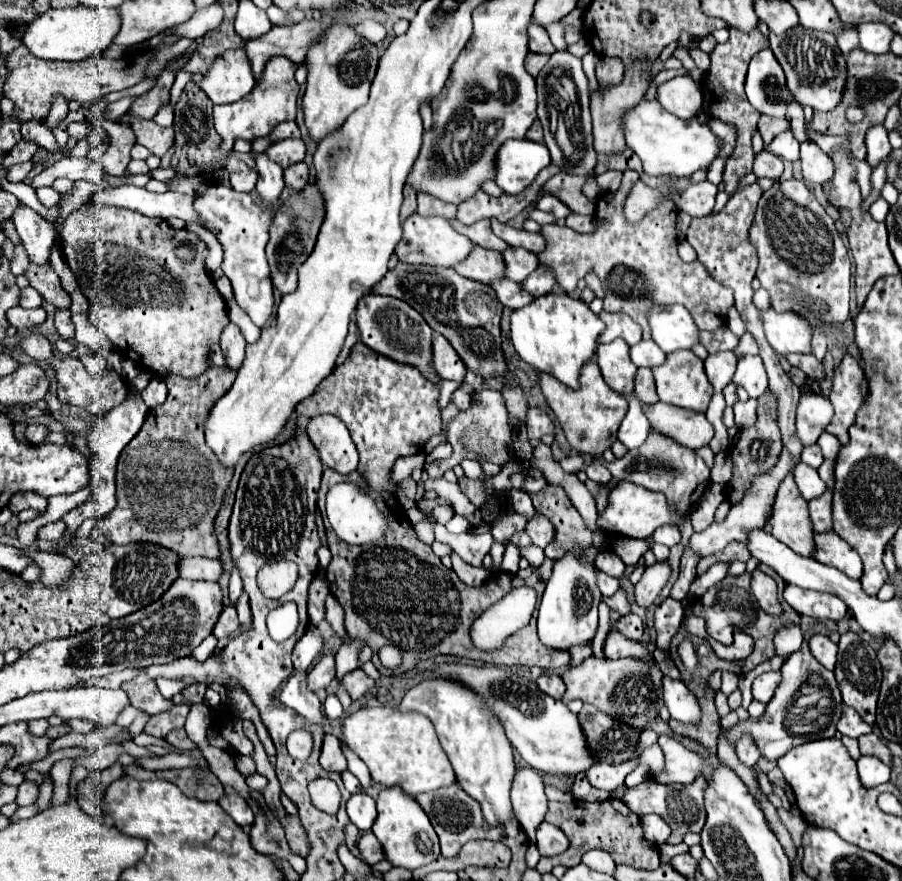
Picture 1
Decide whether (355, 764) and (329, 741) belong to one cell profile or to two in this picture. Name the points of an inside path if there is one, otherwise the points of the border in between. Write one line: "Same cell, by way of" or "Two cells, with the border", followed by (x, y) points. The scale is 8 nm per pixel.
Two cells, with the border (341, 741), (340, 746), (343, 750), (343, 753), (345, 754), (345, 757), (347, 758), (348, 770)

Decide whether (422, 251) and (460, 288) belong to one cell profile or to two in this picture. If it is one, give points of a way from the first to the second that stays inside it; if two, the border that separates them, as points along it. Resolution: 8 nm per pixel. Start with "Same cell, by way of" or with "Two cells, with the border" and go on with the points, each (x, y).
Two cells, with the border (398, 262), (413, 264), (416, 266), (455, 268)

